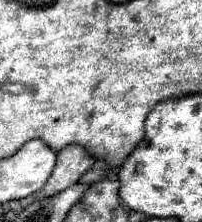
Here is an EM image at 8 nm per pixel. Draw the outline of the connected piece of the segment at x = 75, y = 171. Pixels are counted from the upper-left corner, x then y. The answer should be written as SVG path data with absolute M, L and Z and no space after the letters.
M67 145L57 155L57 165L43 187L43 195L55 195L75 185L85 171L95 163L95 157L81 145Z

